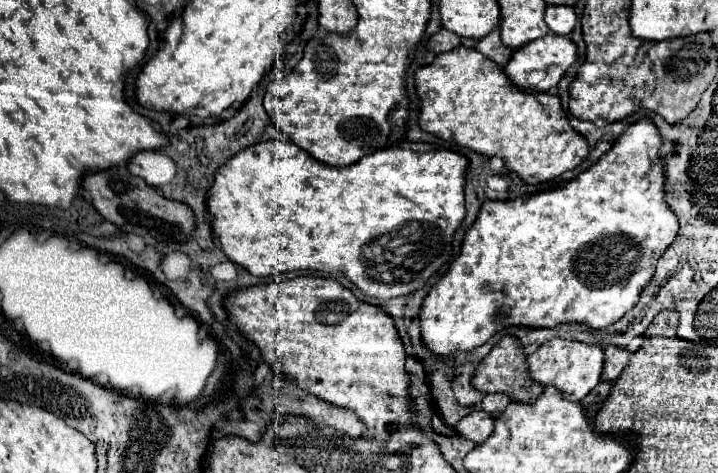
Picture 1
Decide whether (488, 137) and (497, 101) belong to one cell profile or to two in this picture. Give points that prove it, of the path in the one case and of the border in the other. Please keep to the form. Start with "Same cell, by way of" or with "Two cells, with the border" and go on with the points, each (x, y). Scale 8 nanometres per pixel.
Same cell, by way of (490, 120)

